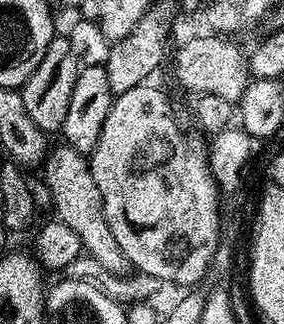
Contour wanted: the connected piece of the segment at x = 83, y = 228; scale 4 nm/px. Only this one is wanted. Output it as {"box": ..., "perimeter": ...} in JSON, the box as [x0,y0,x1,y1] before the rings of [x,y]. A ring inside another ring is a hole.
{"box":[44,143,130,275],"perimeter":[[[59,143],[59,148],[51,147],[44,161],[44,179],[50,191],[50,202],[57,219],[70,227],[81,240],[83,251],[99,262],[110,273],[125,275],[130,263],[119,243],[112,235],[112,226],[108,226],[108,218],[104,218],[104,202],[100,198],[100,186],[96,186],[96,178],[92,178],[89,159],[83,153],[71,148],[69,144]]]}

